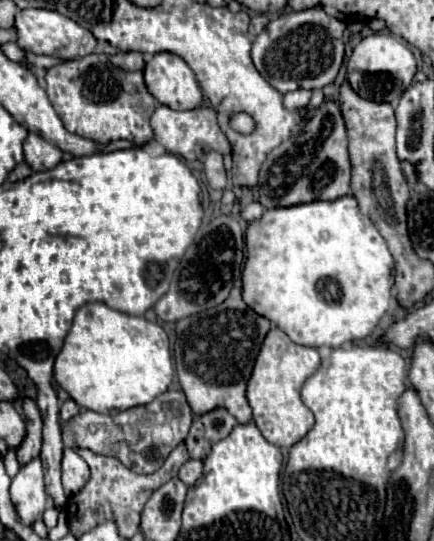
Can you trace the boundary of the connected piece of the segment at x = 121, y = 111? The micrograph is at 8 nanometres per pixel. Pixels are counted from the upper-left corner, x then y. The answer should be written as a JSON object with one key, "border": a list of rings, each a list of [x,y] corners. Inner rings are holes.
{"border":[[[89,54],[49,68],[45,82],[49,102],[69,132],[97,142],[125,138],[137,146],[145,146],[153,138],[149,120],[155,110],[155,98],[145,86],[143,72],[127,72],[111,66],[105,54]]]}

